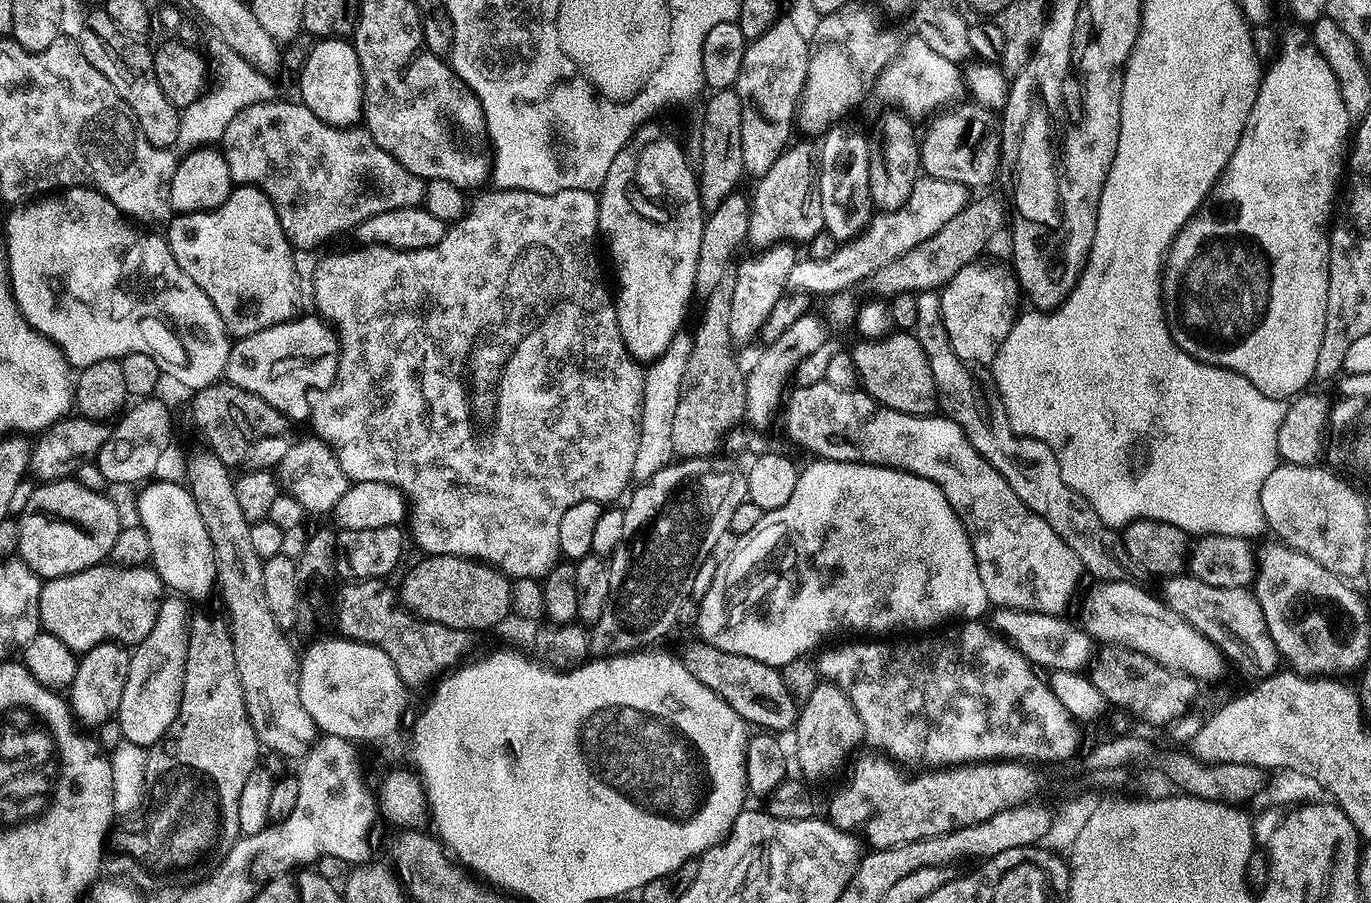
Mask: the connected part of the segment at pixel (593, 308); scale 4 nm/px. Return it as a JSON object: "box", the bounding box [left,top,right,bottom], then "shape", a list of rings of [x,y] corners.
{"box":[310,189,645,581],"shape":[[[505,189],[505,190],[496,190],[496,191],[493,191],[493,193],[494,193],[494,194],[493,194],[493,196],[480,196],[480,197],[478,197],[478,198],[477,198],[477,200],[476,200],[476,205],[474,205],[474,206],[473,206],[473,208],[472,208],[472,205],[471,205],[471,208],[470,208],[470,211],[469,211],[469,212],[468,212],[468,213],[467,213],[467,216],[466,216],[466,217],[465,217],[465,218],[464,218],[464,219],[462,219],[462,220],[457,220],[457,221],[455,221],[455,224],[454,224],[454,226],[452,226],[452,227],[449,227],[449,228],[448,228],[448,229],[447,229],[447,231],[445,231],[445,234],[444,234],[444,237],[443,237],[443,238],[442,238],[442,242],[438,242],[438,246],[434,246],[434,247],[433,247],[433,248],[427,248],[427,249],[426,249],[426,250],[414,250],[414,251],[413,251],[413,252],[398,252],[398,251],[396,251],[396,250],[394,250],[394,249],[393,249],[393,248],[377,248],[377,247],[375,247],[375,246],[364,246],[364,247],[361,247],[361,248],[360,248],[360,249],[359,249],[359,250],[356,250],[356,251],[360,251],[360,252],[346,252],[346,253],[344,253],[344,254],[343,254],[343,255],[342,255],[342,256],[330,256],[330,257],[328,257],[328,258],[327,258],[327,259],[326,259],[326,260],[324,260],[324,261],[322,261],[322,262],[321,262],[321,264],[320,264],[320,265],[318,265],[318,266],[317,266],[317,268],[316,268],[316,277],[314,277],[314,278],[313,278],[313,280],[312,280],[312,296],[313,296],[313,298],[314,298],[314,299],[316,299],[316,308],[317,308],[317,309],[316,309],[316,308],[315,308],[315,311],[316,311],[316,312],[317,312],[317,313],[319,313],[319,315],[320,315],[320,316],[321,316],[321,317],[324,317],[324,318],[327,318],[327,319],[328,319],[328,320],[329,320],[329,321],[331,321],[331,323],[332,323],[332,324],[333,324],[333,325],[336,325],[336,326],[337,326],[337,327],[338,327],[338,334],[339,334],[339,338],[340,338],[340,354],[341,354],[341,358],[340,358],[340,370],[339,370],[339,374],[338,374],[338,375],[337,375],[337,376],[336,376],[336,382],[335,382],[335,384],[334,384],[334,385],[333,385],[333,386],[332,386],[332,387],[331,387],[331,388],[329,388],[329,389],[328,389],[328,391],[327,391],[327,392],[325,392],[325,393],[323,393],[323,396],[322,396],[322,399],[321,399],[321,400],[324,400],[324,401],[322,401],[322,402],[321,402],[321,404],[320,404],[320,401],[319,401],[319,403],[317,403],[317,404],[316,404],[316,405],[315,405],[315,407],[313,407],[313,409],[312,409],[312,415],[311,415],[311,417],[310,417],[310,424],[313,424],[313,426],[314,426],[314,427],[316,427],[316,432],[315,432],[315,435],[316,435],[316,436],[317,436],[317,437],[319,437],[319,439],[321,439],[321,440],[323,440],[323,441],[324,441],[324,443],[325,443],[325,444],[328,444],[328,445],[330,445],[330,446],[331,446],[331,448],[333,448],[333,450],[334,450],[334,451],[336,451],[336,457],[337,457],[337,458],[339,458],[339,462],[340,462],[340,465],[341,465],[341,466],[342,466],[342,470],[343,470],[343,471],[344,471],[344,472],[345,472],[345,474],[347,474],[347,475],[348,475],[348,478],[349,478],[349,481],[352,481],[352,482],[355,482],[355,483],[357,483],[357,484],[361,484],[361,483],[362,483],[362,482],[386,482],[386,483],[387,483],[387,484],[389,484],[389,485],[390,485],[390,486],[394,486],[394,487],[395,487],[395,488],[399,488],[399,489],[400,489],[400,490],[401,490],[401,491],[402,491],[402,492],[403,492],[403,493],[404,493],[404,495],[405,495],[405,497],[407,497],[407,499],[408,499],[408,500],[409,500],[409,501],[411,501],[411,503],[412,503],[412,504],[413,504],[413,508],[412,508],[412,510],[413,510],[413,512],[412,512],[412,517],[411,517],[411,520],[412,520],[412,519],[413,519],[413,520],[412,520],[412,532],[411,532],[411,528],[410,528],[410,536],[411,536],[411,539],[412,539],[412,536],[413,536],[413,538],[414,538],[414,539],[416,539],[416,542],[417,542],[417,544],[418,544],[418,545],[419,545],[419,546],[420,546],[420,547],[421,547],[421,548],[422,548],[422,549],[423,549],[423,550],[424,550],[424,551],[425,551],[425,552],[424,552],[424,553],[426,553],[426,554],[427,554],[427,555],[428,555],[428,556],[467,556],[467,557],[468,557],[468,559],[469,559],[469,560],[482,560],[482,561],[485,561],[485,562],[487,562],[487,563],[489,563],[489,564],[491,564],[491,565],[492,565],[492,567],[493,567],[493,568],[499,568],[499,569],[500,569],[500,571],[501,571],[501,572],[503,572],[503,573],[504,573],[504,575],[505,575],[505,576],[507,576],[507,577],[509,577],[509,578],[511,578],[511,579],[512,579],[512,580],[513,580],[513,581],[517,581],[517,580],[521,580],[521,579],[522,579],[522,578],[534,578],[534,579],[535,579],[535,580],[540,580],[540,579],[541,579],[541,578],[543,578],[543,577],[545,577],[545,576],[547,576],[547,575],[548,575],[548,571],[549,571],[549,570],[551,570],[551,568],[552,568],[552,566],[553,566],[553,564],[555,564],[555,563],[557,563],[557,560],[558,560],[558,557],[559,557],[559,556],[560,556],[560,547],[559,547],[559,546],[558,546],[558,526],[559,526],[559,524],[560,524],[560,523],[562,523],[562,514],[566,514],[566,510],[570,510],[570,506],[578,506],[578,502],[612,502],[612,501],[615,501],[615,500],[612,500],[612,499],[614,499],[614,498],[615,498],[615,496],[620,496],[620,495],[622,495],[622,496],[621,496],[621,497],[623,497],[623,496],[624,496],[624,495],[625,495],[625,492],[624,492],[624,487],[626,487],[626,486],[627,486],[627,484],[630,484],[630,481],[631,481],[631,480],[632,480],[632,471],[633,471],[633,470],[634,470],[634,458],[635,458],[635,457],[636,457],[636,455],[637,455],[637,454],[638,454],[638,434],[639,434],[639,433],[640,433],[640,407],[641,407],[641,406],[642,406],[642,394],[643,394],[643,393],[644,393],[644,373],[645,373],[645,369],[644,369],[644,368],[643,368],[643,367],[642,367],[642,364],[641,364],[641,361],[639,361],[639,360],[636,360],[636,359],[635,359],[635,358],[634,358],[634,357],[633,357],[633,356],[632,356],[632,355],[631,355],[631,353],[629,353],[629,352],[628,352],[628,346],[627,346],[627,344],[626,344],[626,342],[625,342],[625,341],[624,341],[624,339],[623,339],[623,338],[622,338],[622,334],[621,334],[621,333],[620,333],[620,327],[619,327],[619,326],[618,326],[618,314],[617,314],[617,313],[616,313],[616,301],[615,301],[615,299],[614,299],[614,292],[613,292],[613,289],[611,289],[611,290],[610,290],[610,289],[608,289],[608,284],[607,284],[607,282],[606,282],[606,281],[604,281],[604,268],[603,268],[603,266],[602,266],[602,265],[600,265],[600,252],[599,252],[599,250],[598,250],[598,249],[596,249],[596,236],[597,236],[597,237],[598,237],[598,233],[599,233],[599,232],[600,232],[600,201],[599,201],[599,199],[598,199],[598,196],[597,196],[597,193],[596,193],[596,192],[587,192],[587,191],[586,191],[586,190],[558,190],[558,191],[557,191],[557,192],[555,192],[555,193],[554,193],[554,194],[538,194],[538,193],[537,193],[537,192],[526,192],[526,191],[524,191],[524,190],[508,190],[508,189]]]}

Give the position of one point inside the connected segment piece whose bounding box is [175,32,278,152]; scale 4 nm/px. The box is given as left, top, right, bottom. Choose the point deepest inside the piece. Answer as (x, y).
(237, 84)

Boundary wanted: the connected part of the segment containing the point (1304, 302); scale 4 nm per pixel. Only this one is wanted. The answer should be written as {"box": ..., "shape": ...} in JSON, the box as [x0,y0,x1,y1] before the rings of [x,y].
{"box":[1162,26,1354,402],"shape":[[[1304,26],[1298,27],[1302,28],[1288,28],[1284,32],[1284,37],[1283,34],[1279,37],[1278,51],[1280,50],[1280,53],[1277,54],[1276,61],[1274,61],[1274,56],[1274,59],[1267,65],[1266,71],[1263,73],[1260,82],[1260,89],[1252,101],[1250,118],[1247,120],[1246,126],[1242,130],[1242,138],[1236,141],[1236,149],[1231,152],[1230,162],[1226,166],[1226,170],[1223,175],[1220,176],[1219,184],[1215,185],[1214,188],[1214,200],[1217,200],[1220,205],[1218,205],[1213,212],[1207,212],[1207,210],[1201,211],[1199,214],[1191,217],[1191,220],[1184,225],[1183,231],[1176,236],[1175,243],[1173,243],[1172,247],[1169,249],[1166,269],[1162,277],[1164,281],[1164,306],[1168,314],[1167,327],[1171,329],[1171,335],[1174,338],[1174,342],[1178,342],[1179,348],[1186,350],[1188,357],[1193,360],[1201,360],[1202,362],[1206,362],[1208,365],[1212,364],[1214,366],[1218,366],[1219,368],[1225,368],[1226,370],[1234,370],[1236,375],[1251,384],[1255,391],[1266,394],[1269,400],[1282,400],[1285,402],[1291,401],[1293,398],[1299,396],[1309,387],[1307,386],[1308,383],[1313,383],[1313,381],[1316,380],[1318,350],[1322,350],[1322,334],[1324,333],[1324,327],[1326,326],[1326,298],[1328,297],[1328,242],[1330,239],[1330,225],[1334,220],[1334,208],[1332,212],[1332,203],[1336,200],[1336,187],[1338,187],[1339,184],[1341,187],[1341,177],[1343,177],[1346,172],[1346,157],[1350,152],[1350,137],[1354,132],[1354,122],[1346,110],[1346,102],[1342,102],[1342,90],[1338,86],[1338,78],[1334,76],[1334,70],[1330,68],[1330,62],[1326,60],[1324,55],[1318,50],[1318,46],[1316,46],[1312,41],[1311,31]]]}

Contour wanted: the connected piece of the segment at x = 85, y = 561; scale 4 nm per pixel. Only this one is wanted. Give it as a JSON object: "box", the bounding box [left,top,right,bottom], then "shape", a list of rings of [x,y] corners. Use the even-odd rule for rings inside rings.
{"box":[19,479,122,580],"shape":[[[79,479],[49,480],[28,496],[24,516],[19,517],[22,538],[19,559],[44,580],[69,576],[105,563],[111,557],[122,527],[120,512],[108,496],[79,484]]]}

